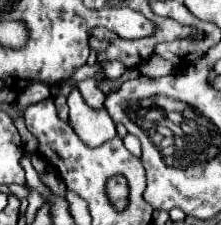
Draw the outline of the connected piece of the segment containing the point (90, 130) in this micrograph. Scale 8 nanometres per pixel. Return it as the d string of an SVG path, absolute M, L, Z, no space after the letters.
M75 85L67 95L67 105L69 125L87 147L99 147L115 137L115 123L107 115L107 111L105 109L95 111L93 107L87 107L85 99L79 95Z

